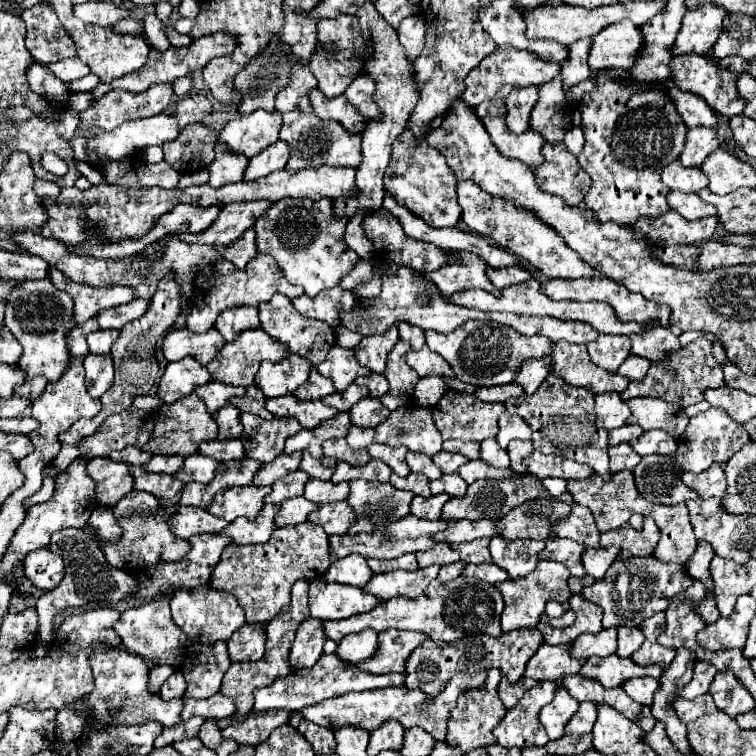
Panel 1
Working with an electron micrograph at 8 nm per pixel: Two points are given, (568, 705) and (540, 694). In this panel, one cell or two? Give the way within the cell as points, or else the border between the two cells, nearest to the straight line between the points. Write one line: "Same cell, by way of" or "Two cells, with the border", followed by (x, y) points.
Two cells, with the border (549, 741), (548, 733), (540, 722), (539, 715), (542, 708), (554, 699), (556, 690), (559, 687)

